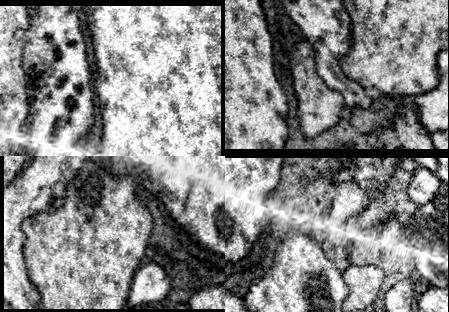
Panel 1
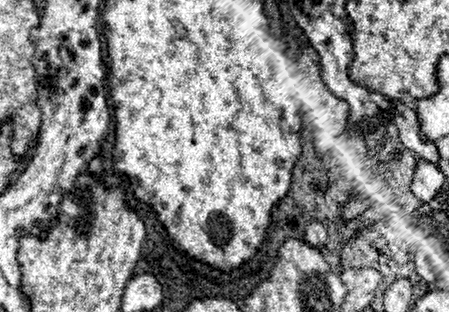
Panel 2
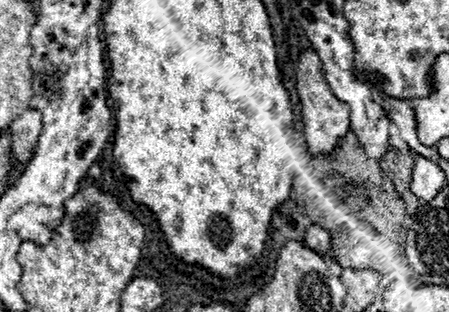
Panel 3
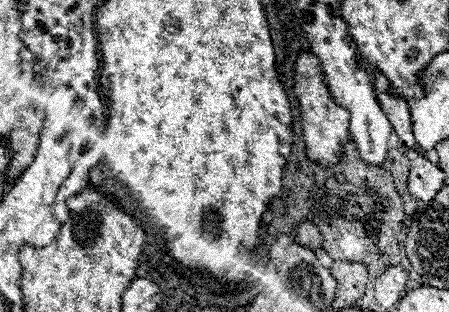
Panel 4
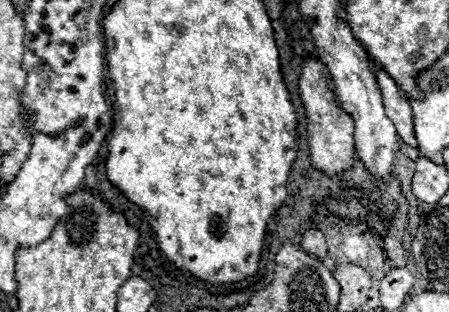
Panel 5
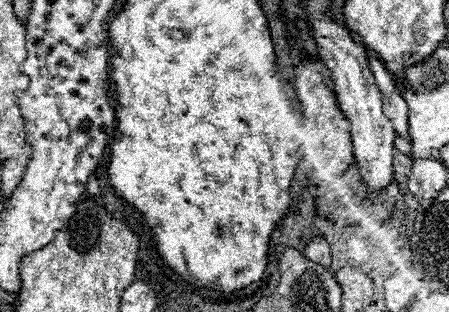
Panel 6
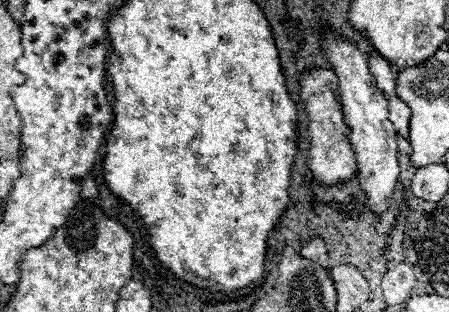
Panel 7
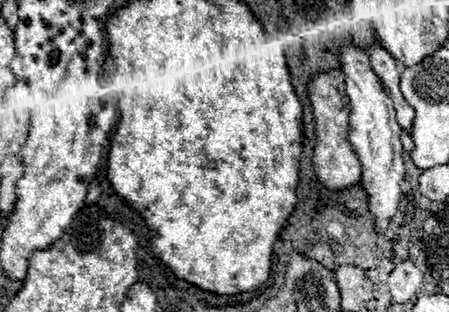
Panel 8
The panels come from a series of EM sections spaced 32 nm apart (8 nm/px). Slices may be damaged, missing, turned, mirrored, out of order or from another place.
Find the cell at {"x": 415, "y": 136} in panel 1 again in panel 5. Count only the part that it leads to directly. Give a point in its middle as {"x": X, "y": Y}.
{"x": 401, "y": 114}

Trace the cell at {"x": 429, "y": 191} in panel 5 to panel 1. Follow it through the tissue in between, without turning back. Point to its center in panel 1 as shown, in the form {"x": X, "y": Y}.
{"x": 423, "y": 188}

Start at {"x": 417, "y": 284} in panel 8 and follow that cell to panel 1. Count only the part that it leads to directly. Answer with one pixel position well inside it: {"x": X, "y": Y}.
{"x": 398, "y": 300}

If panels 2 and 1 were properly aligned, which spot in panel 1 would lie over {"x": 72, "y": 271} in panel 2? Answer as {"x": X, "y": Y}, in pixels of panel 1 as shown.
{"x": 79, "y": 265}

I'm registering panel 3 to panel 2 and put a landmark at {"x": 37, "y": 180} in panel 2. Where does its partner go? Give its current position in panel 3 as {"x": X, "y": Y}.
{"x": 37, "y": 181}

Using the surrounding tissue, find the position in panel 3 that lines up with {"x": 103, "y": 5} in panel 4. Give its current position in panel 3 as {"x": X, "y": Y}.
{"x": 111, "y": 14}

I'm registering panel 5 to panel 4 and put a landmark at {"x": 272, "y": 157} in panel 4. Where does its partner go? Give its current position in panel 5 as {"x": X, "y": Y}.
{"x": 277, "y": 161}

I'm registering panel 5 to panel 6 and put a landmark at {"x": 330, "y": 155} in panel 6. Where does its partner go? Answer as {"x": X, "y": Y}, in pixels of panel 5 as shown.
{"x": 334, "y": 158}

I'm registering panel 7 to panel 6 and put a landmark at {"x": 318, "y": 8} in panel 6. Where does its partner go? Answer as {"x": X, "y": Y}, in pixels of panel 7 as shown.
{"x": 321, "y": 12}

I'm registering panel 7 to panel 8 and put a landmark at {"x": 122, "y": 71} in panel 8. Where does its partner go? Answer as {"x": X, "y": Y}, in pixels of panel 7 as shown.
{"x": 127, "y": 68}

